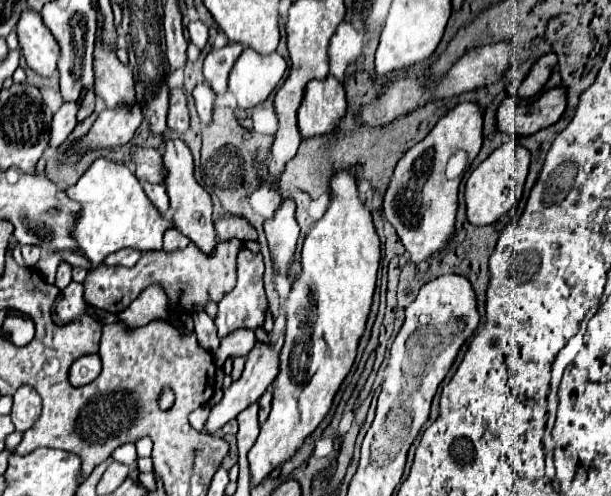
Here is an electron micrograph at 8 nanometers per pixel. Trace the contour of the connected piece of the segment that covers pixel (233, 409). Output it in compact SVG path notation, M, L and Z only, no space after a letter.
M283 335L279 339L277 345L271 345L271 343L257 343L253 347L253 351L247 355L247 367L241 375L239 381L235 381L229 389L223 391L223 399L213 405L211 413L209 413L209 419L205 421L205 433L209 435L215 435L225 423L229 423L231 419L235 419L243 409L247 409L251 403L255 403L263 393L265 389L273 383L273 379L277 377L277 355L281 351L281 343L283 343Z

